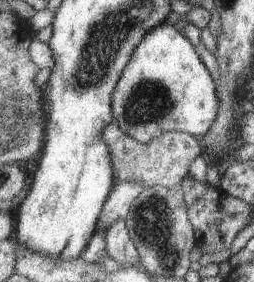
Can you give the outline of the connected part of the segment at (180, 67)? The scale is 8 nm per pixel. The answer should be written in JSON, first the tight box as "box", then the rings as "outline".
{"box":[112,22,220,143],"outline":[[[167,22],[150,29],[132,55],[112,97],[117,123],[141,143],[167,132],[187,132],[201,139],[215,123],[220,111],[217,81],[199,57],[198,49],[176,25]]]}

